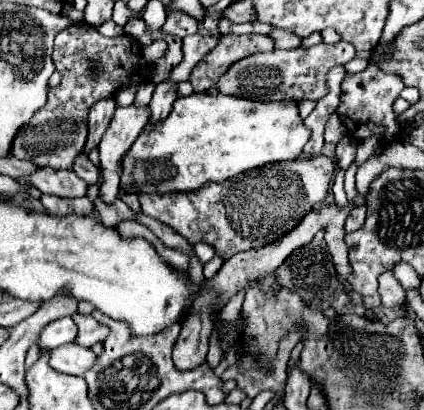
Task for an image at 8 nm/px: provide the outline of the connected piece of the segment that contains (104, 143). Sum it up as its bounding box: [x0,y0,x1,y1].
[99,106,149,202]

